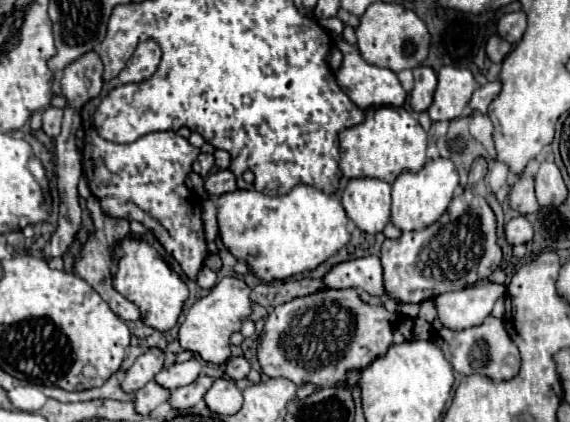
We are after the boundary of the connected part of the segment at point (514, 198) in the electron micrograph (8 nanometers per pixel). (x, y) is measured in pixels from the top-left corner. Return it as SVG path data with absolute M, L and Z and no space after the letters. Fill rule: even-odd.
M525 175L519 177L519 181L509 191L509 205L521 215L539 211L539 203L535 199L535 189L533 189L533 177L525 177Z

